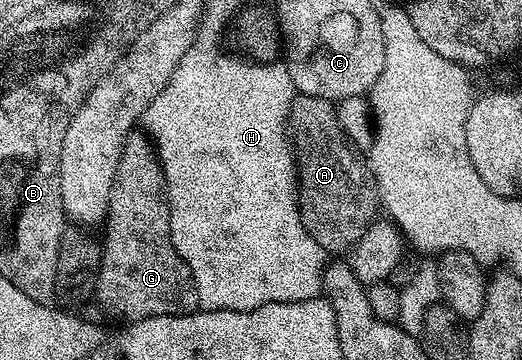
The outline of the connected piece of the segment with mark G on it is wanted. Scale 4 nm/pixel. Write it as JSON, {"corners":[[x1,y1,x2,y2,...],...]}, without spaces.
{"corners":[[132,132,123,142,123,153,109,191,106,227,101,236,103,254,94,300,108,318,116,317,119,323,134,323,154,317,183,317,200,308,189,267,181,255,177,255,171,242,171,206,167,204,167,180,163,178,163,165,151,138,142,132]]}

